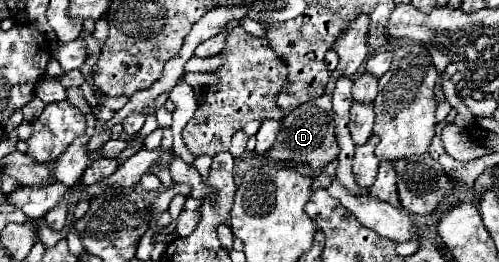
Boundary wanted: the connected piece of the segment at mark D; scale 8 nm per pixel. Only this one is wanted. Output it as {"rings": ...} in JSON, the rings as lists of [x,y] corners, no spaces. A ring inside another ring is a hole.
{"rings":[[[323,93],[321,97],[297,107],[283,119],[283,127],[277,135],[277,143],[267,151],[271,159],[291,161],[291,163],[309,163],[313,169],[321,169],[325,163],[339,155],[335,129],[325,129],[325,117],[331,115],[331,95]]]}

